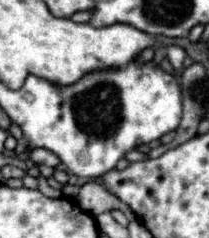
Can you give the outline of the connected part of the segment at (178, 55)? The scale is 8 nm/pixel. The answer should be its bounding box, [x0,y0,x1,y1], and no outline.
[167,46,185,72]

